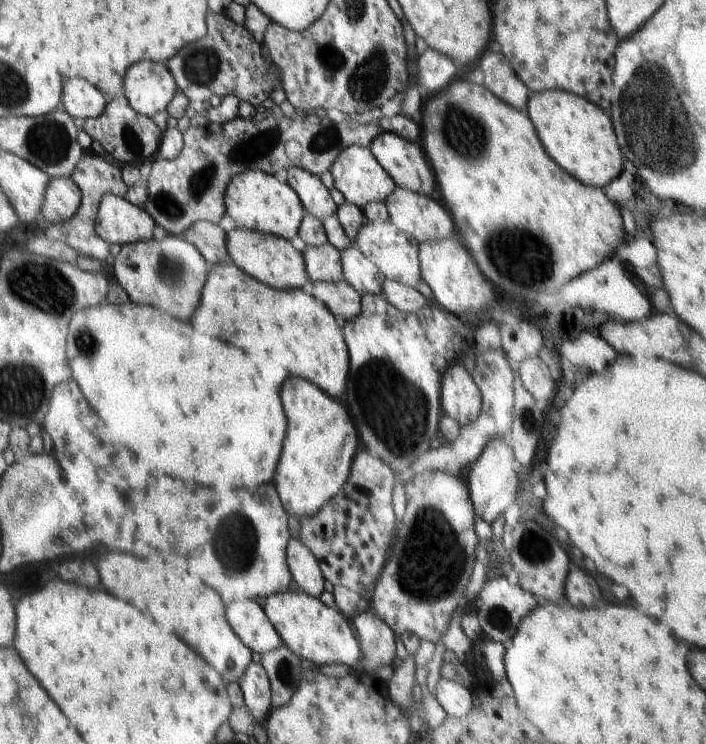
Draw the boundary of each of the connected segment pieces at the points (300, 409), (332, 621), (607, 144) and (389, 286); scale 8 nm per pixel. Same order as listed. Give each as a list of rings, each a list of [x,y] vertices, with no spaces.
[[[290,376],[282,386],[287,432],[273,482],[288,515],[316,515],[347,484],[354,458],[360,450],[359,433],[344,400],[330,397],[316,384]]]
[[[292,590],[272,594],[266,598],[263,610],[275,625],[283,643],[302,660],[308,660],[320,668],[328,664],[345,664],[351,671],[363,668],[363,657],[357,636],[341,612],[328,608],[320,598],[309,596],[305,591]]]
[[[549,89],[534,93],[529,97],[526,114],[534,126],[545,152],[556,162],[557,166],[560,166],[581,184],[605,190],[610,182],[621,176],[624,156],[615,136],[613,121],[598,106],[573,93]]]
[[[385,278],[382,296],[391,306],[404,313],[419,312],[427,306],[424,296],[416,288]]]

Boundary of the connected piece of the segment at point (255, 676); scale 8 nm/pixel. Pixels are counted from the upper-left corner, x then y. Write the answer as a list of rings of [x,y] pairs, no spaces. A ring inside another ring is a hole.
[[[251,662],[239,679],[243,702],[250,713],[262,722],[266,722],[272,712],[271,685],[260,662]]]

